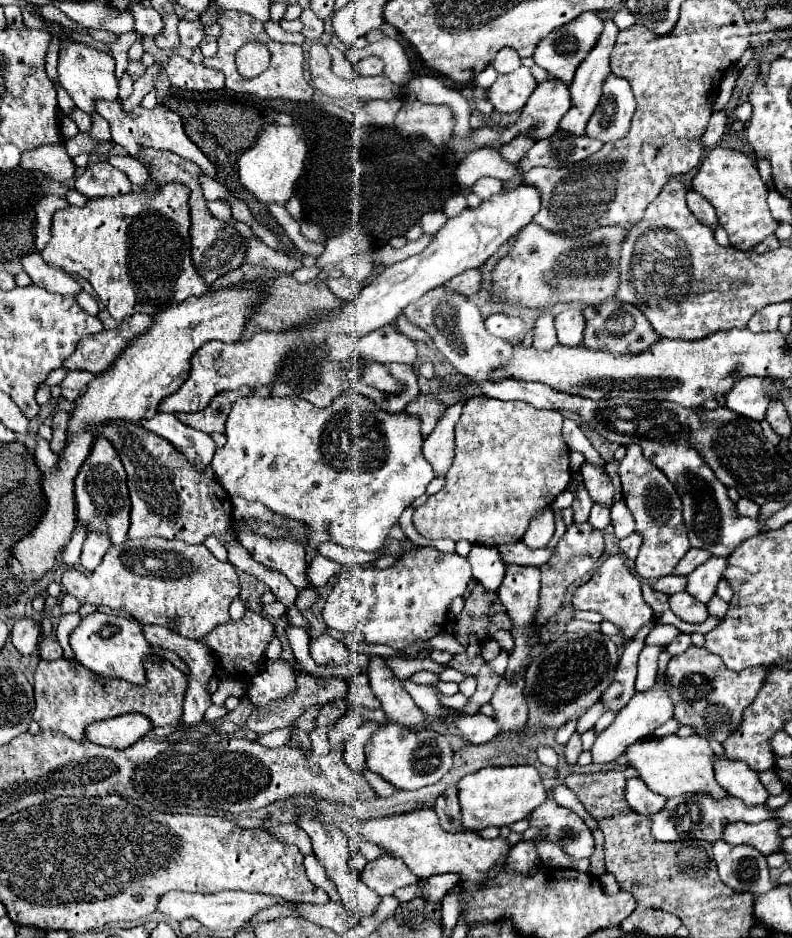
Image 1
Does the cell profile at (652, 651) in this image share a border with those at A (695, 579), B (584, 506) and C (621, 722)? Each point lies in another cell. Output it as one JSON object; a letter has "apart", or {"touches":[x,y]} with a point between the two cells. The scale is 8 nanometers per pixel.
{"A":"apart","B":"apart","C":{"touches":[657,674]}}

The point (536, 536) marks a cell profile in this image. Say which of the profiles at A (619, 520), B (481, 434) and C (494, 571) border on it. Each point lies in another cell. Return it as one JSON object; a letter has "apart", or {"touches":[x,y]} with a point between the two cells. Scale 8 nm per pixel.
{"A":"apart","B":{"touches":[530,519]},"C":"apart"}

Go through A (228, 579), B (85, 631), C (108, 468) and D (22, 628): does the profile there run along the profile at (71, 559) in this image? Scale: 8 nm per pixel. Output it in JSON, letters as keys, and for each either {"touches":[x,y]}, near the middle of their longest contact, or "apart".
{"A":{"touches":[70,567]},"B":"apart","C":{"touches":[82,526]},"D":"apart"}

